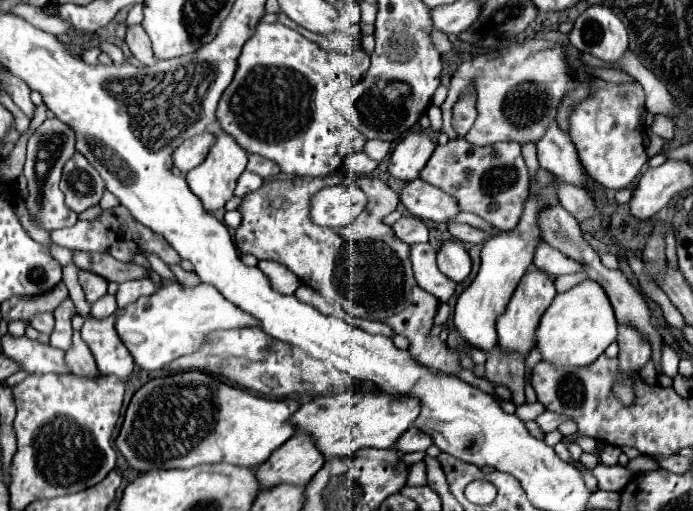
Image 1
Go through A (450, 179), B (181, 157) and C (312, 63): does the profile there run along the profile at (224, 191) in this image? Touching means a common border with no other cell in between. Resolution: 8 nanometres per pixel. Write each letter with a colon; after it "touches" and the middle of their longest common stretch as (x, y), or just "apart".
A: apart
B: touches (207, 153)
C: touches (233, 139)

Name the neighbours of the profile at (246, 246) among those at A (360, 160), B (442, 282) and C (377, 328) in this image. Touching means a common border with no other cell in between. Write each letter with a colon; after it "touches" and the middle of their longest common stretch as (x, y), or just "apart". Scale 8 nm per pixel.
A: touches (352, 174)
B: touches (416, 280)
C: touches (372, 319)

